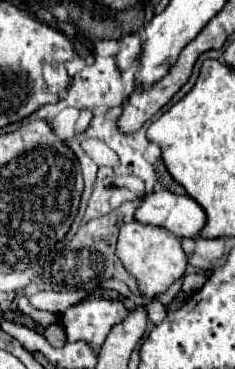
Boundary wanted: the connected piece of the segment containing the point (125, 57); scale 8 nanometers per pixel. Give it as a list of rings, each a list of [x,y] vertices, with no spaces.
[[[132,34],[132,36],[126,36],[122,42],[120,42],[120,48],[118,48],[118,54],[114,56],[116,60],[116,66],[120,72],[128,70],[130,64],[138,58],[142,50],[142,42],[140,42],[140,36],[138,34]]]

